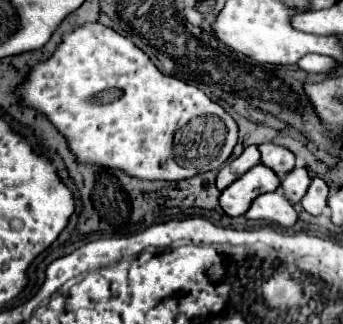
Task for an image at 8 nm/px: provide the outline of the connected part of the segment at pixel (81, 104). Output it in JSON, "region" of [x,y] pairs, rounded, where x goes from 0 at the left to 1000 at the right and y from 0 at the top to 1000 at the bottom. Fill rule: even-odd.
{"region":[[[251,71],[245,83],[192,102],[163,164],[93,213],[82,256],[58,269],[52,293],[70,324],[128,349],[175,410],[192,417],[233,497],[338,515],[426,559],[525,559],[577,534],[624,528],[676,478],[694,435],[682,367],[636,318],[612,312],[577,269],[472,231],[420,157],[297,71]],[[507,423],[513,466],[548,466],[536,503],[519,491],[519,472],[507,472]]]}

